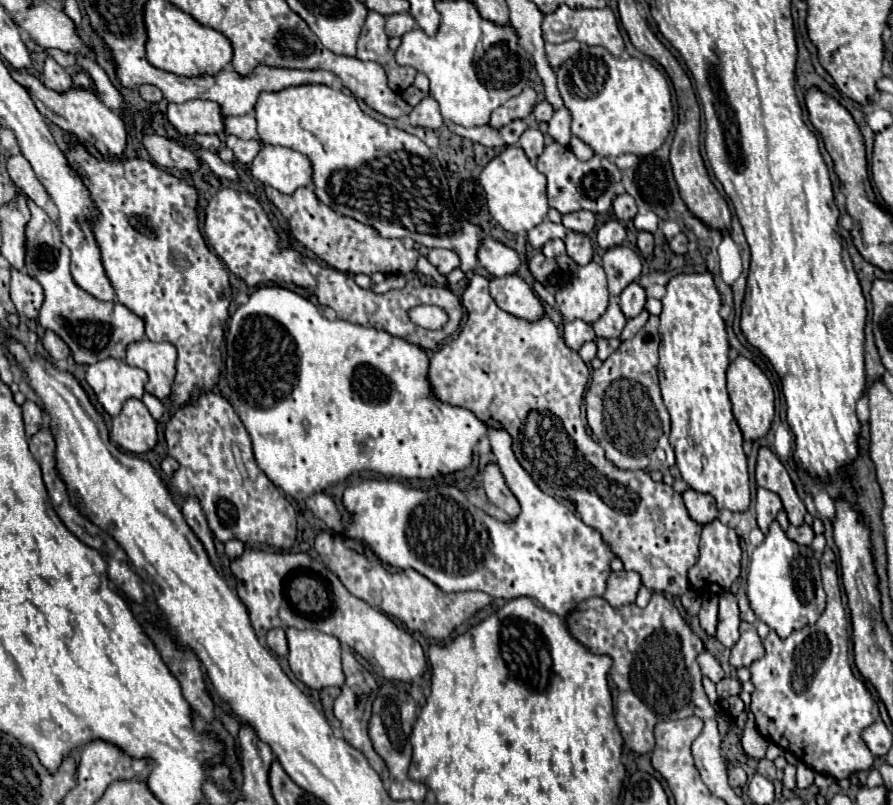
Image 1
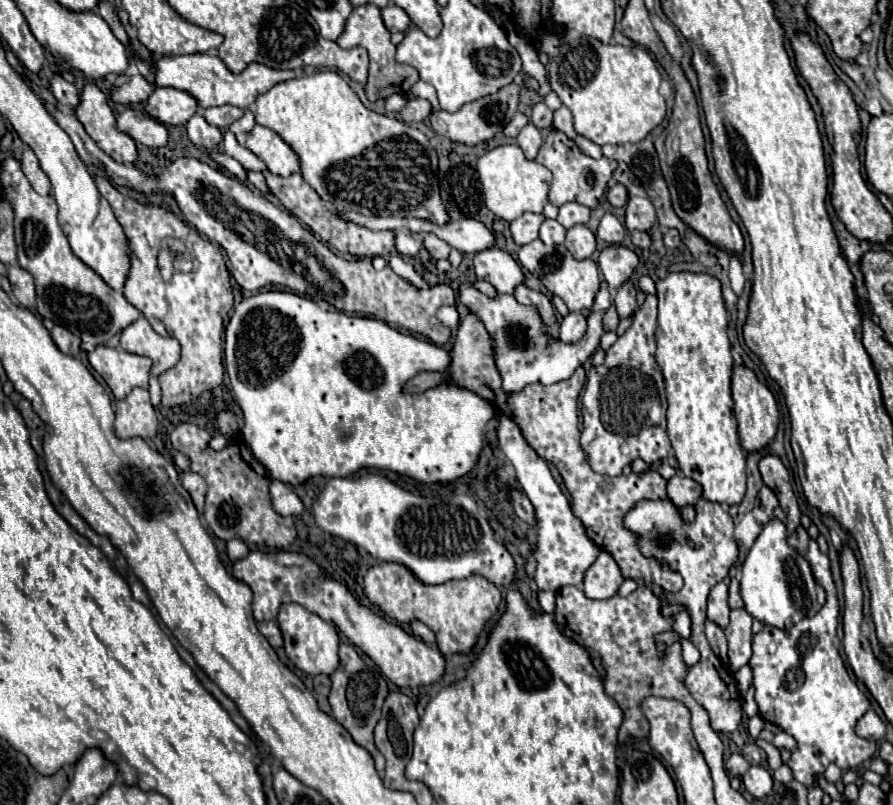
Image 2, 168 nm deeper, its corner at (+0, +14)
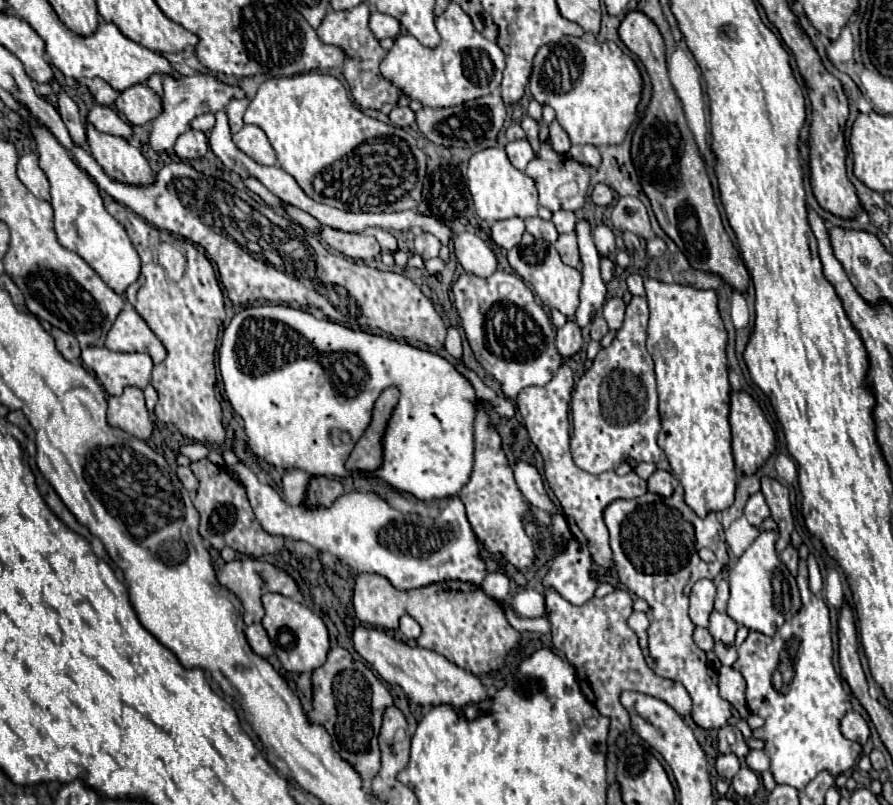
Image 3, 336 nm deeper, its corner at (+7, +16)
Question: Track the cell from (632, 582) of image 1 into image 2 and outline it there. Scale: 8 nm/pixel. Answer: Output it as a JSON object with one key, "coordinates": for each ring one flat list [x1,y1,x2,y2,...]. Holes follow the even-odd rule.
{"coordinates":[[600,552,594,564,584,574,582,592,594,600,612,598,622,582,624,576,620,574,620,568,616,566,614,558,608,552]]}

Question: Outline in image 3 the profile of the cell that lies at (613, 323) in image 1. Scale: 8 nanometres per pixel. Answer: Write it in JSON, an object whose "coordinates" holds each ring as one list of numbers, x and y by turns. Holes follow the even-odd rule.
{"coordinates":[[597,314,595,316,595,320,591,322,591,338,593,340,601,340,605,334,607,334,607,322,605,322,605,318,601,316,601,314]]}

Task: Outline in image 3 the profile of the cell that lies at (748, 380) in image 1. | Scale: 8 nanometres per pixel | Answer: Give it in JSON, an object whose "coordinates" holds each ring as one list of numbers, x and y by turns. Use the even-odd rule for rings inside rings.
{"coordinates":[[731,392,731,412,729,412,731,432,733,432,733,458,741,472,753,474,759,466,765,464,769,454,775,450,773,428,767,422,761,406,745,392]]}

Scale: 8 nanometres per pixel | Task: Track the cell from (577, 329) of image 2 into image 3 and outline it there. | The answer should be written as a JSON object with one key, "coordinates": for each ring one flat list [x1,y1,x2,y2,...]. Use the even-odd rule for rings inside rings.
{"coordinates":[[567,322,565,326,557,328,557,350,561,356,569,358,577,354,583,348,583,338,581,338,581,328,575,322]]}

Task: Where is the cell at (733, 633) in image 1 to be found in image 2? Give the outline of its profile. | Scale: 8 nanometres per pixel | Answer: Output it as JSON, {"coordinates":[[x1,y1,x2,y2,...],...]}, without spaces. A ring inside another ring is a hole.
{"coordinates":[[718,582,708,594,708,620,724,628,728,626,728,614,728,586,724,582]]}

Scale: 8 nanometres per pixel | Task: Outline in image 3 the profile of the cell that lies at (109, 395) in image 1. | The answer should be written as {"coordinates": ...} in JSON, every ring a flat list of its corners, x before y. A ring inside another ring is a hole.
{"coordinates":[[89,346,81,352,83,366,93,370,107,394,121,396,125,386,145,388,151,378,151,356,149,354,123,354,109,348]]}

